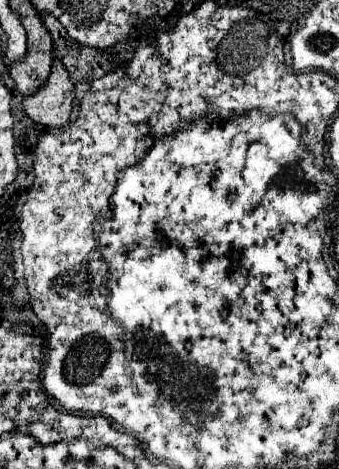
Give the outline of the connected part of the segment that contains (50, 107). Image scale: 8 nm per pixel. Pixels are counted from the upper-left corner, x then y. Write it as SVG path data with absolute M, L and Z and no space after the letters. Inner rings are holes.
M53 59L51 73L35 95L25 97L23 109L29 119L45 127L63 127L71 117L73 83L59 59Z

